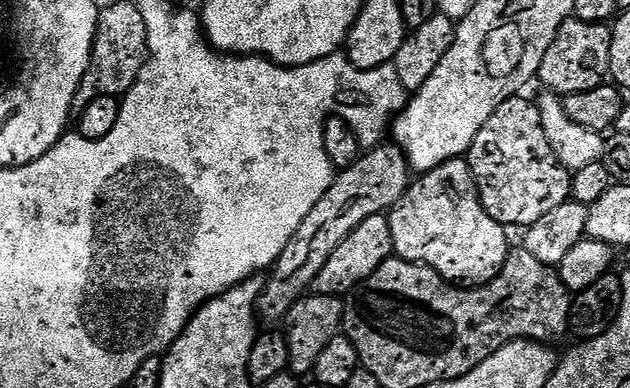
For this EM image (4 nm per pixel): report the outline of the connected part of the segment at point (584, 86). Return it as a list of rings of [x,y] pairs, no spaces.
[[[576,18],[566,20],[555,42],[547,50],[536,79],[541,80],[544,91],[562,98],[580,92],[595,92],[606,83],[611,66],[611,38],[613,29],[608,23],[592,24]]]

